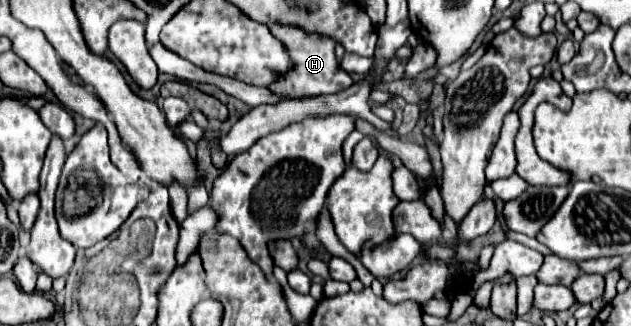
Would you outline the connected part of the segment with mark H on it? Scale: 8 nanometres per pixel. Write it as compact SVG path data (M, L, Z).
M270 24L270 30L276 38L280 38L288 46L288 54L294 62L294 68L280 78L280 82L270 84L270 90L276 94L288 94L288 96L314 96L314 94L336 94L338 90L346 90L352 82L352 78L336 68L335 46L330 38L322 36L308 36L304 30L298 30L296 26L280 26Z

